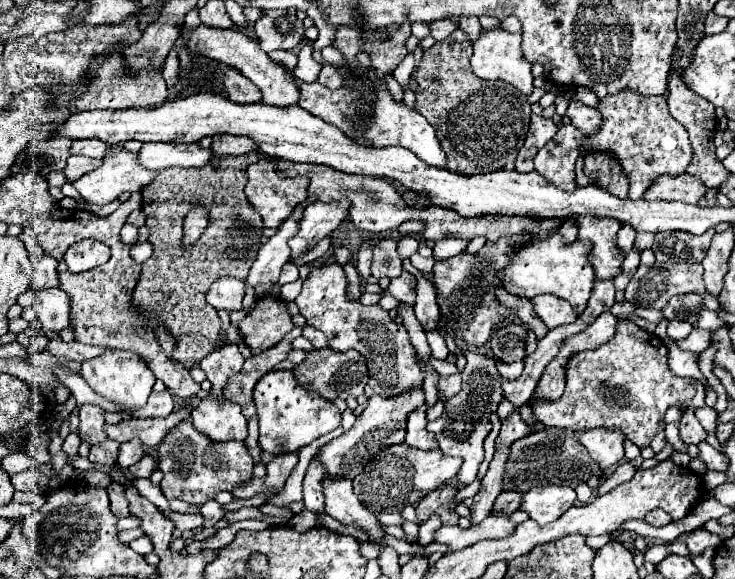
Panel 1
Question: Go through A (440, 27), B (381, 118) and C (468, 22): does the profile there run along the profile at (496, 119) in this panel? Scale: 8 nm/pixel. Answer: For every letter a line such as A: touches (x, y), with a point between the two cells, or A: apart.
A: touches (447, 36)
B: touches (436, 136)
C: touches (465, 35)

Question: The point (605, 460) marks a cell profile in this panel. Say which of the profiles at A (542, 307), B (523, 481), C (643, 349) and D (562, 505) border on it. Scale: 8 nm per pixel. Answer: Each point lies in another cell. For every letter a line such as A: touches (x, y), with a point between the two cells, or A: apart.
A: apart
B: touches (590, 455)
C: touches (608, 428)
D: apart

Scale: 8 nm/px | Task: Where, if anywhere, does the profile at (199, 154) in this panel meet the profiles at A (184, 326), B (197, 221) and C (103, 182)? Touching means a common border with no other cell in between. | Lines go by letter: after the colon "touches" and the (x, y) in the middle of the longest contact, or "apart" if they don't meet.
A: touches (185, 167)
B: apart
C: touches (143, 166)

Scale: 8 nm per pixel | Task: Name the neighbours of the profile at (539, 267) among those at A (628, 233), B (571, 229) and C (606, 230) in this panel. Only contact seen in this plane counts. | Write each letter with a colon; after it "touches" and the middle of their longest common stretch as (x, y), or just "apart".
A: apart
B: touches (565, 239)
C: touches (587, 255)

